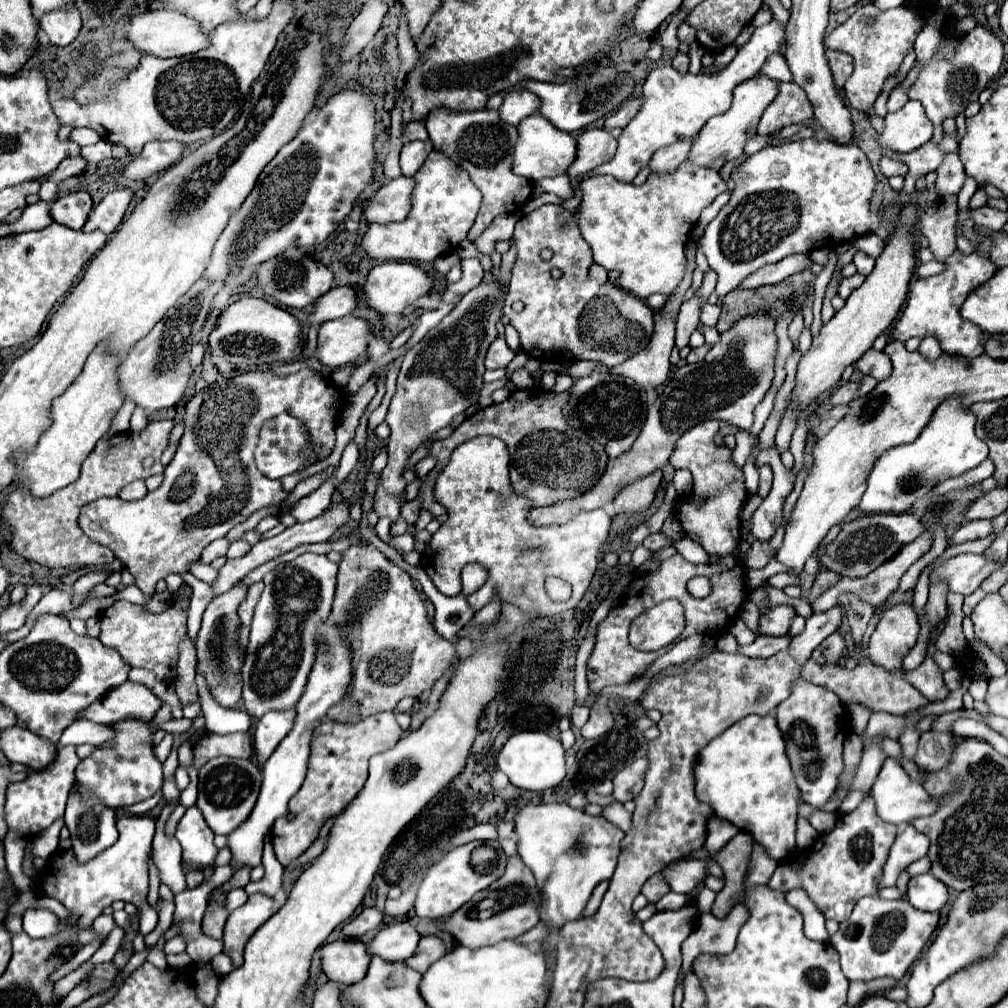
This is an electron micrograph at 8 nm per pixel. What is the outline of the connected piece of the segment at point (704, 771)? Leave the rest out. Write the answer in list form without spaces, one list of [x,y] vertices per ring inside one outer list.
[[[749,715],[715,737],[697,759],[695,781],[697,797],[711,805],[721,819],[751,833],[773,859],[779,861],[793,851],[799,787],[773,715]]]

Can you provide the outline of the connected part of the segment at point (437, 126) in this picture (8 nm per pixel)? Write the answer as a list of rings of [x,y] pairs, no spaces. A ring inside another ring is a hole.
[[[433,109],[431,115],[427,117],[427,131],[429,137],[433,141],[433,147],[445,155],[453,155],[449,159],[453,159],[461,169],[465,169],[471,177],[471,181],[477,185],[477,189],[483,193],[483,205],[479,209],[477,221],[469,231],[469,239],[477,239],[491,223],[497,215],[507,215],[507,213],[515,213],[517,209],[521,209],[533,195],[533,183],[529,179],[523,179],[521,175],[515,175],[511,171],[513,167],[513,149],[517,143],[517,127],[503,123],[499,119],[499,111],[497,109],[483,109],[483,111],[463,111],[463,113],[455,113],[455,111],[447,111],[447,109]]]

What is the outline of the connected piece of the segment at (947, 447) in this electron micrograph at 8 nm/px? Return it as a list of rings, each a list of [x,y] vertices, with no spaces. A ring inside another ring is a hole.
[[[949,397],[939,405],[931,423],[915,441],[887,449],[875,461],[875,467],[867,479],[867,491],[857,509],[865,515],[905,513],[937,483],[977,467],[987,459],[987,455],[987,445],[975,435],[975,415],[967,407],[961,407],[961,397]]]

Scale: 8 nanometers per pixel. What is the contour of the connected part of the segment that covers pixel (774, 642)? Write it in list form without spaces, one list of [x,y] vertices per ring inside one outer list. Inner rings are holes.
[[[759,635],[751,645],[747,647],[739,647],[737,653],[741,655],[749,655],[749,657],[771,657],[777,651],[785,649],[789,645],[791,637],[783,635],[783,637],[767,637],[767,635]]]

